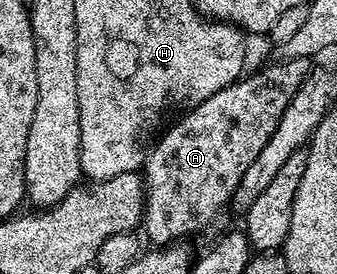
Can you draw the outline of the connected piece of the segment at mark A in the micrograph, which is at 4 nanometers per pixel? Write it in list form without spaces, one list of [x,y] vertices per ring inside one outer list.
[[[310,58],[275,60],[272,66],[267,66],[256,74],[248,73],[232,86],[226,86],[221,92],[209,96],[209,100],[186,111],[176,126],[168,125],[162,131],[161,137],[150,147],[147,161],[141,170],[145,183],[141,230],[147,233],[151,244],[156,247],[170,246],[180,240],[187,240],[190,234],[205,229],[226,208],[227,202],[229,206],[234,199],[237,184],[241,184],[241,176],[245,176],[249,164],[257,160],[261,148],[265,148],[269,136],[273,136],[289,100],[293,100],[312,69],[313,62]]]

